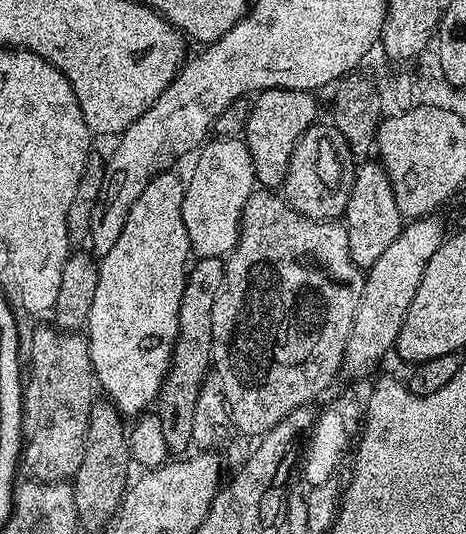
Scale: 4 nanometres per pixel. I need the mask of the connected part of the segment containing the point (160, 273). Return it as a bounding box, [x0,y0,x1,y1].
[85,172,193,418]

